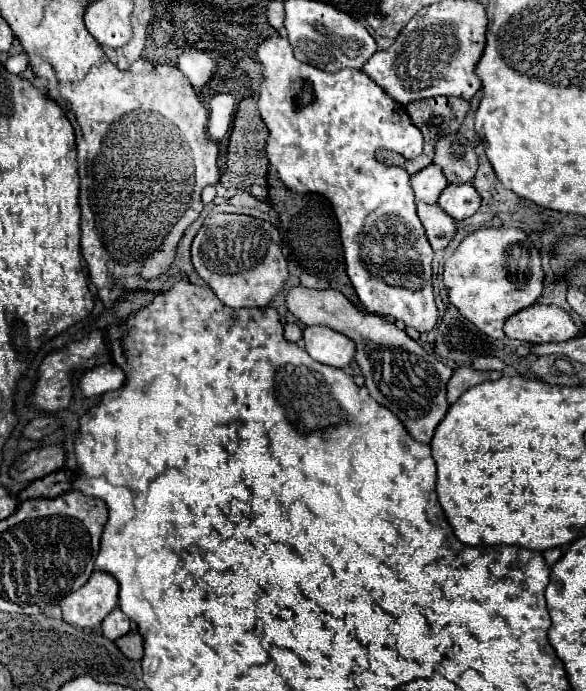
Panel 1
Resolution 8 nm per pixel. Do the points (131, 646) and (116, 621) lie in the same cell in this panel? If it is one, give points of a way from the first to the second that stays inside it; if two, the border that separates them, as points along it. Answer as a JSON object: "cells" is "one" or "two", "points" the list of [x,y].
{"cells":"two","points":[[115,641],[122,638],[122,636],[125,636],[133,627]]}

